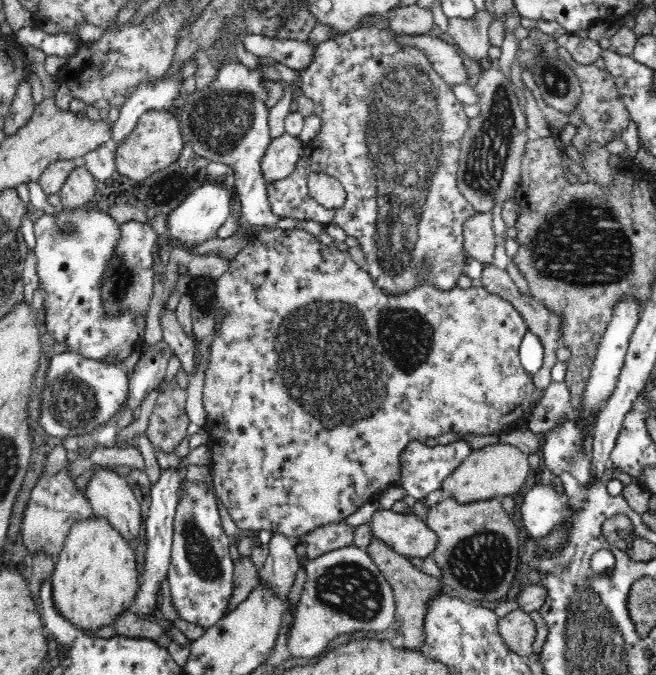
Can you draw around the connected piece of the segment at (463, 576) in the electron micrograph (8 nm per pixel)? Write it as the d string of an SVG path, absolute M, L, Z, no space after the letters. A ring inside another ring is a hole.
M448 497L429 508L423 521L437 538L436 546L430 556L442 570L439 581L446 592L457 599L489 607L505 599L518 568L520 546L518 528L511 516L504 511L500 498L458 504L453 497Z

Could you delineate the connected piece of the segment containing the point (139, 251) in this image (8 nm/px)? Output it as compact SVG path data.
M127 221L119 226L119 237L112 251L110 259L106 262L103 275L100 276L100 300L103 305L104 316L120 316L122 312L131 312L131 316L145 320L150 310L150 300L154 296L154 276L152 265L156 260L156 240L157 232L150 225L142 224L138 221Z

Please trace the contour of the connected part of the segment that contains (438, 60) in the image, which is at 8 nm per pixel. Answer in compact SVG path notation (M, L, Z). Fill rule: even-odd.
M426 34L416 36L397 36L396 41L402 45L420 47L430 57L432 68L452 88L464 86L468 82L468 73L464 61L451 43L438 37L428 37Z

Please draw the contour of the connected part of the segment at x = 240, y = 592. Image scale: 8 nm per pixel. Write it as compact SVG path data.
M240 555L235 560L233 581L234 592L232 592L230 602L228 602L230 603L228 612L235 609L241 602L244 602L259 584L259 568L254 564L251 557Z

